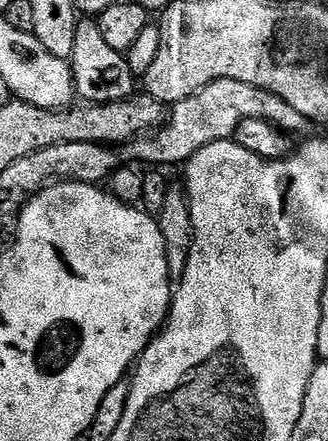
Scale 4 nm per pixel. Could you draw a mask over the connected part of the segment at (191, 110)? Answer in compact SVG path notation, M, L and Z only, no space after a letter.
M222 77L219 81L205 85L204 88L188 95L188 99L180 99L175 105L169 106L168 116L157 132L153 135L143 135L121 146L120 153L130 160L127 162L143 161L144 164L150 165L146 167L178 164L181 166L189 161L192 155L196 155L196 151L217 141L229 142L233 138L236 127L240 127L244 119L264 119L298 139L311 136L312 122L304 115L300 115L300 111L288 107L284 99L268 91L260 91L250 83L236 83L234 79Z

